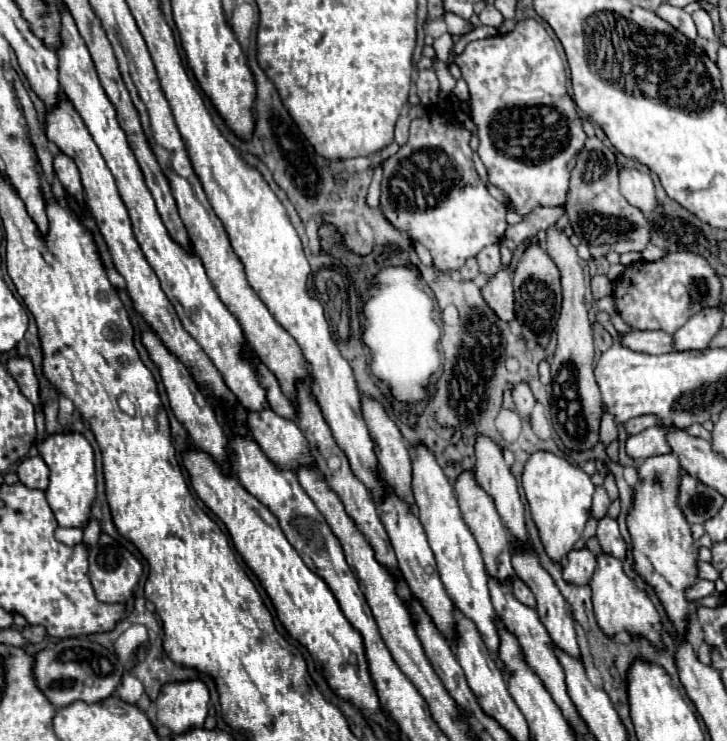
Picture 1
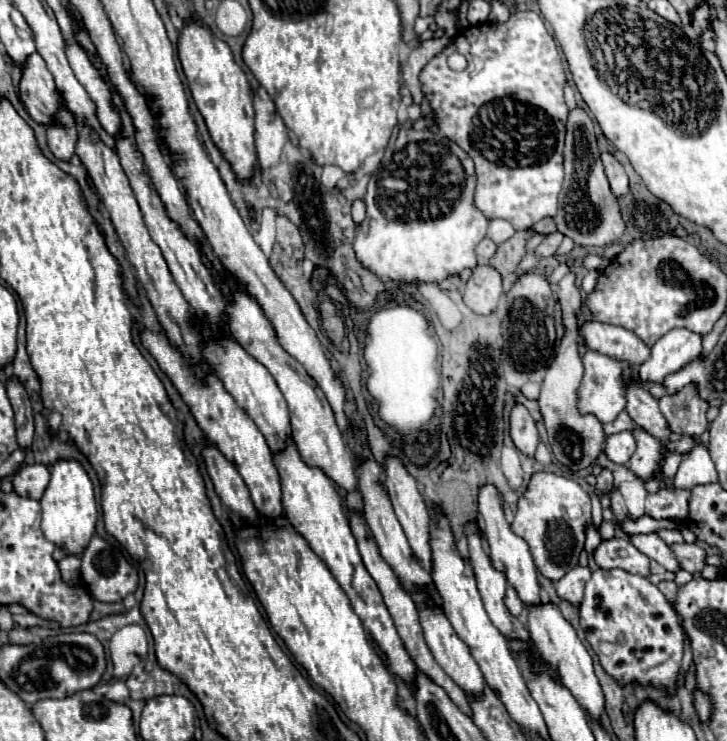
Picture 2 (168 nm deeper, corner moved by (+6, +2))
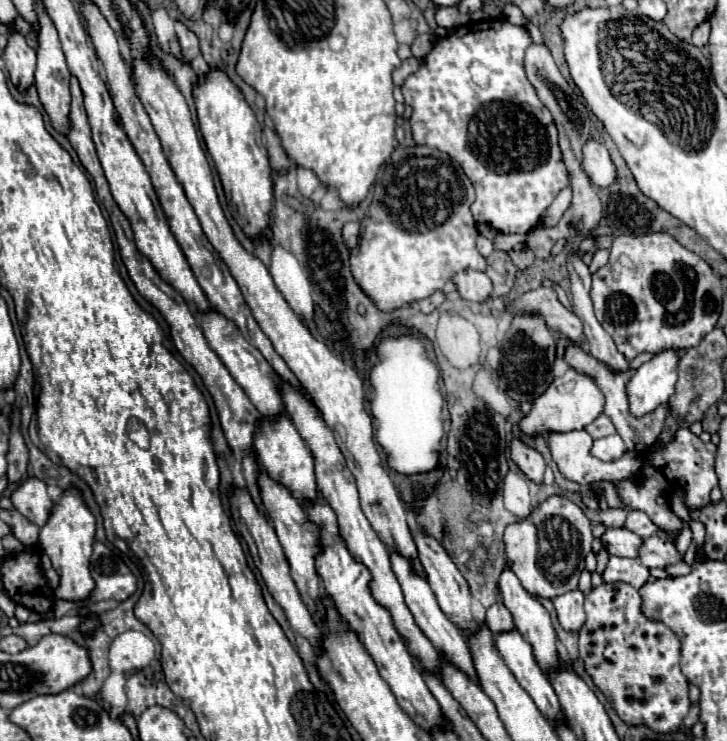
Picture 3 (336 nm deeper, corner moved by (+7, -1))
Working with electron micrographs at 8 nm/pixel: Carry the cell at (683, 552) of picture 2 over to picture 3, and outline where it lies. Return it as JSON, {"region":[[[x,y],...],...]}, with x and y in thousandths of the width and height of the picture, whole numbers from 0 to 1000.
{"region":[[[908,719],[886,727],[886,733],[878,741],[878,754],[891,768],[897,768],[897,765],[911,768],[916,762],[938,757],[938,752],[933,749],[927,733],[916,722],[908,722]]]}

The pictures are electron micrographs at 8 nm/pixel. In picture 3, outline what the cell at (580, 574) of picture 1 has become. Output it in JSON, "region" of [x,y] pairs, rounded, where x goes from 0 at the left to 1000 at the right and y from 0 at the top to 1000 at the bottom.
{"region":[[[781,798],[781,803],[770,803],[762,808],[762,822],[768,827],[768,838],[776,852],[795,854],[803,843],[803,803],[792,798]]]}

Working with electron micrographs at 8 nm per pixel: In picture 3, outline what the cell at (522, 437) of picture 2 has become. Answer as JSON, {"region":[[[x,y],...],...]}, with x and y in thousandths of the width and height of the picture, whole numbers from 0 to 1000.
{"region":[[[704,592],[702,601],[702,611],[704,611],[704,622],[713,628],[713,633],[737,655],[748,652],[748,636],[751,636],[751,625],[746,619],[746,614],[740,609],[735,609],[732,603],[721,601],[715,592]]]}

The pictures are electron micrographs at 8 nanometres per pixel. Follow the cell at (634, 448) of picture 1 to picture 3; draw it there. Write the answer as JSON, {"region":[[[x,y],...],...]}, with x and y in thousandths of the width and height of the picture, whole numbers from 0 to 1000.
{"region":[[[836,587],[836,590],[828,590],[828,592],[820,592],[812,611],[817,617],[823,617],[825,622],[845,622],[845,619],[853,619],[858,611],[861,611],[861,601],[858,595],[853,592],[853,587]]]}

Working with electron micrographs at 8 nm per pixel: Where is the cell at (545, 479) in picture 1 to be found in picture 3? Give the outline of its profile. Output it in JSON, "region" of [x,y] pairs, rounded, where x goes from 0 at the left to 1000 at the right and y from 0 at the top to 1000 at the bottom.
{"region":[[[762,668],[726,700],[699,709],[693,717],[693,735],[696,757],[718,792],[735,806],[762,808],[795,795],[795,781],[806,762],[803,754],[814,744],[814,706],[784,673]]]}

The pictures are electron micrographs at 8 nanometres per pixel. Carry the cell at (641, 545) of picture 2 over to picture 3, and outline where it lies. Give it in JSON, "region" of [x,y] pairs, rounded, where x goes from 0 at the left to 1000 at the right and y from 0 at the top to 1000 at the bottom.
{"region":[[[858,711],[834,714],[825,727],[828,727],[828,738],[847,752],[875,752],[875,744],[883,733],[878,722],[869,722],[869,717],[858,717]]]}

